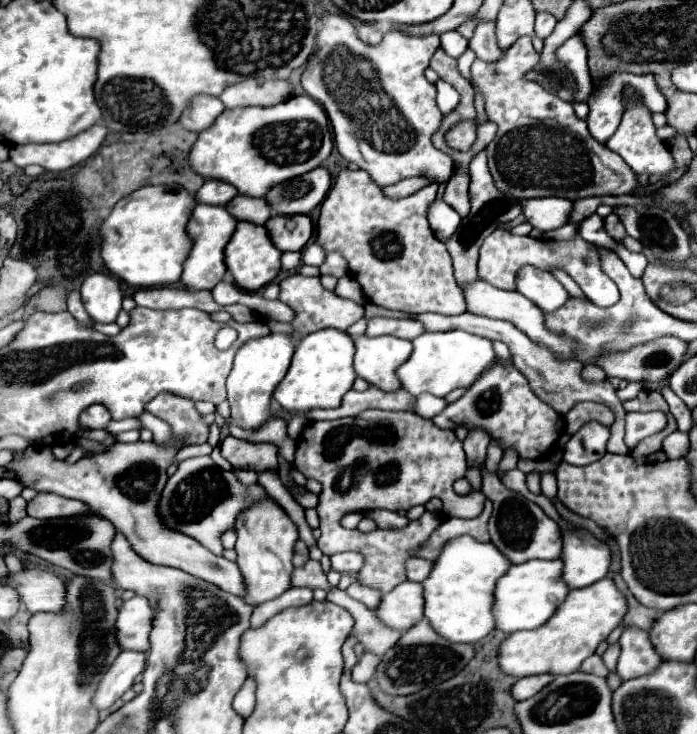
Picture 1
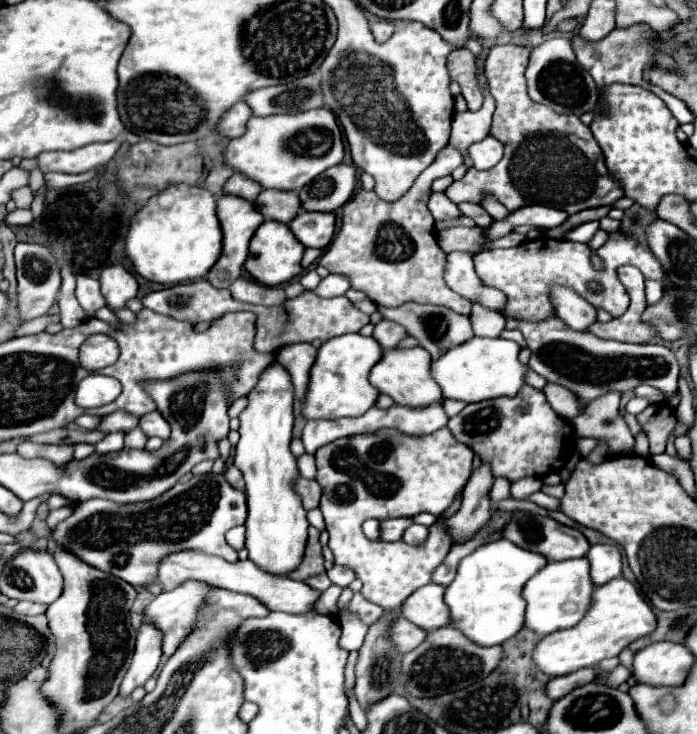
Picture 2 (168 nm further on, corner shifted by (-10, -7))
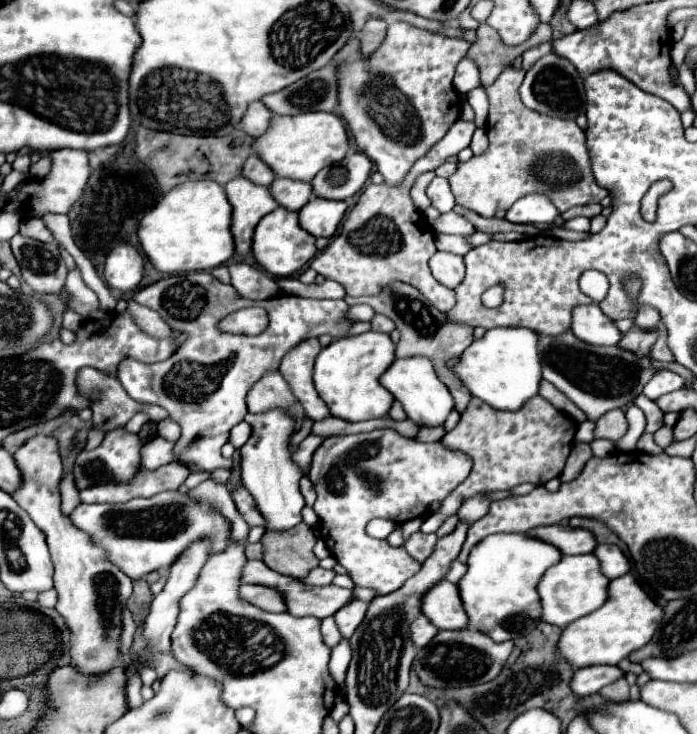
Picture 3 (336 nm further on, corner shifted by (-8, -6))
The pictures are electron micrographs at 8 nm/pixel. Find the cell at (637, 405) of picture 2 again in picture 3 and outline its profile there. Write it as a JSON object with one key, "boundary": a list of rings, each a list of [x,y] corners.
{"boundary":[[[640,394],[640,396],[634,400],[634,404],[636,404],[638,408],[642,408],[644,414],[646,414],[646,420],[648,420],[646,432],[648,432],[648,434],[654,434],[656,430],[660,430],[660,428],[664,426],[664,412],[662,412],[650,398],[646,398],[644,394]]]}

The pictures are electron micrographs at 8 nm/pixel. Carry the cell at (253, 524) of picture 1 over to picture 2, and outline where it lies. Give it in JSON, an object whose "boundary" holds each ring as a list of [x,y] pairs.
{"boundary":[[[278,361],[270,363],[246,397],[248,405],[238,417],[240,441],[234,457],[234,463],[246,481],[246,549],[262,571],[286,577],[300,567],[308,539],[306,511],[292,487],[292,481],[298,477],[298,467],[296,457],[290,451],[294,425],[294,385],[290,383],[290,373],[278,365]]]}

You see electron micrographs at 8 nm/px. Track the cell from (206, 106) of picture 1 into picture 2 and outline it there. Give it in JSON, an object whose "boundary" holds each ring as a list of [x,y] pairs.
{"boundary":[[[236,103],[234,107],[230,107],[230,111],[226,111],[226,115],[222,115],[222,123],[218,123],[216,131],[224,137],[240,137],[244,133],[244,125],[250,119],[250,109],[246,103]]]}

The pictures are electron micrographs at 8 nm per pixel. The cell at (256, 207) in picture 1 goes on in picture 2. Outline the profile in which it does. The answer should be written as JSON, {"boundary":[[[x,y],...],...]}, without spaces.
{"boundary":[[[264,189],[254,205],[258,207],[258,211],[272,221],[278,223],[290,223],[290,219],[296,217],[296,213],[300,211],[300,199],[294,191],[276,191],[276,189]]]}

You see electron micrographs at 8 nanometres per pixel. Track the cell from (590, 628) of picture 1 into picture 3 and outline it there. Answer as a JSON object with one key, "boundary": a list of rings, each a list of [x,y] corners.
{"boundary":[[[624,574],[610,582],[610,596],[600,610],[564,628],[558,650],[576,668],[592,664],[618,664],[620,660],[628,658],[630,652],[640,650],[652,640],[656,626],[660,626],[662,622],[662,616],[664,616],[662,606],[658,606],[640,588],[640,584],[634,580],[632,574]]]}

